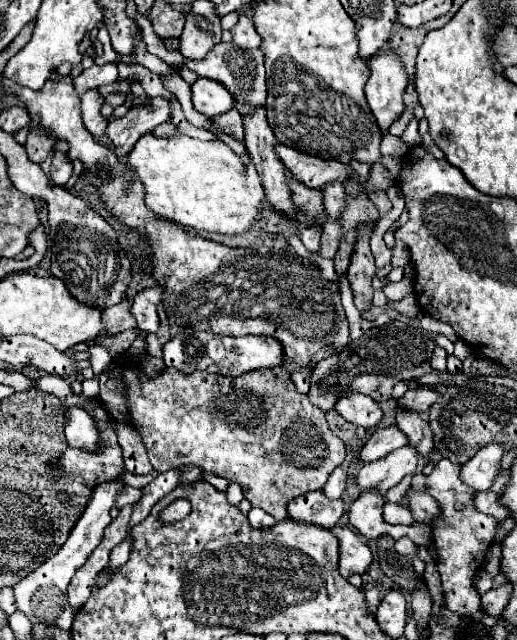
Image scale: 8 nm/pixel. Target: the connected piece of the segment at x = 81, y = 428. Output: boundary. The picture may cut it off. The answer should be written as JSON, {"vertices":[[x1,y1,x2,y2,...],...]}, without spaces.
{"vertices":[[66,406,62,408,64,418,66,418,66,440,68,444,76,446,76,448,86,448,86,450,94,450,98,444,98,430,94,420,88,416,88,412,84,408,78,406]]}

